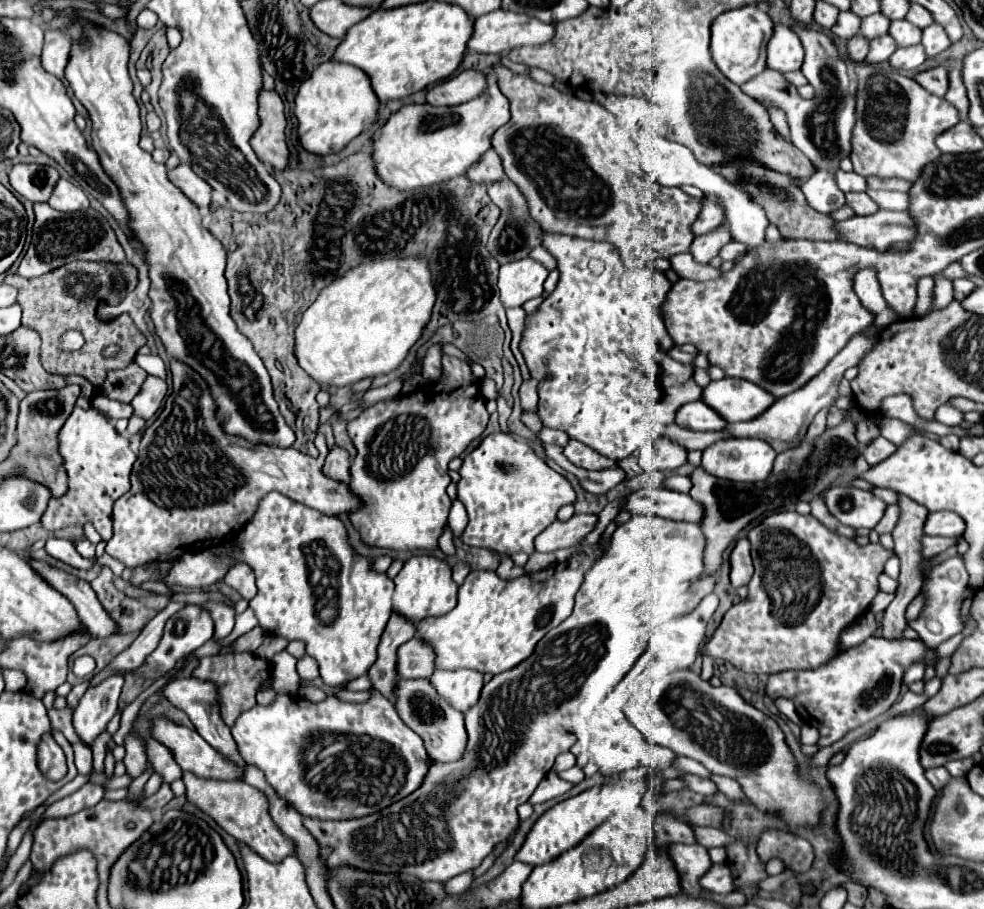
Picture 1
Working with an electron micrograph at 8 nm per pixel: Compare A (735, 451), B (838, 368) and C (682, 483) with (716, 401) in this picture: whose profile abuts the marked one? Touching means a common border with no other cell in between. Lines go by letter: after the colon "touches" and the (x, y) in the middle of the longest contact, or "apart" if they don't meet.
A: apart
B: touches (752, 417)
C: apart

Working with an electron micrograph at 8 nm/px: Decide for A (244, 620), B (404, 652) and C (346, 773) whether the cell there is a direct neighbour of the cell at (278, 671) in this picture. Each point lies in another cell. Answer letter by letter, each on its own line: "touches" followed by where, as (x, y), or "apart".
A: apart
B: apart
C: touches (288, 694)

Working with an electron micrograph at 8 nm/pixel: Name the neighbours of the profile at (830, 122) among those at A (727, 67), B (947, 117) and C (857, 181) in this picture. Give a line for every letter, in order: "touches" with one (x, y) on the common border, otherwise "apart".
A: touches (752, 77)
B: touches (850, 141)
C: touches (837, 182)

